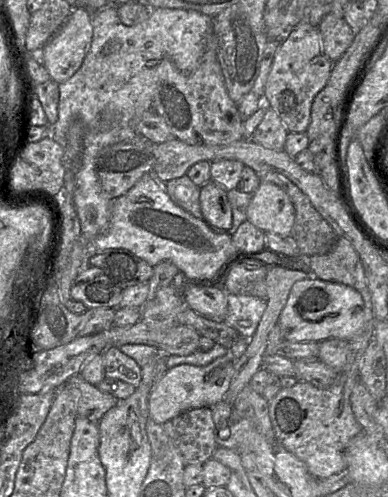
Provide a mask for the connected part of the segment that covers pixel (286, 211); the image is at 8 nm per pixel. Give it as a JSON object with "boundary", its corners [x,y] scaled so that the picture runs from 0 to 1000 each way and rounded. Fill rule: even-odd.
{"boundary":[[[673,366],[647,396],[637,445],[680,467],[747,475],[760,423],[745,394],[716,374]]]}

